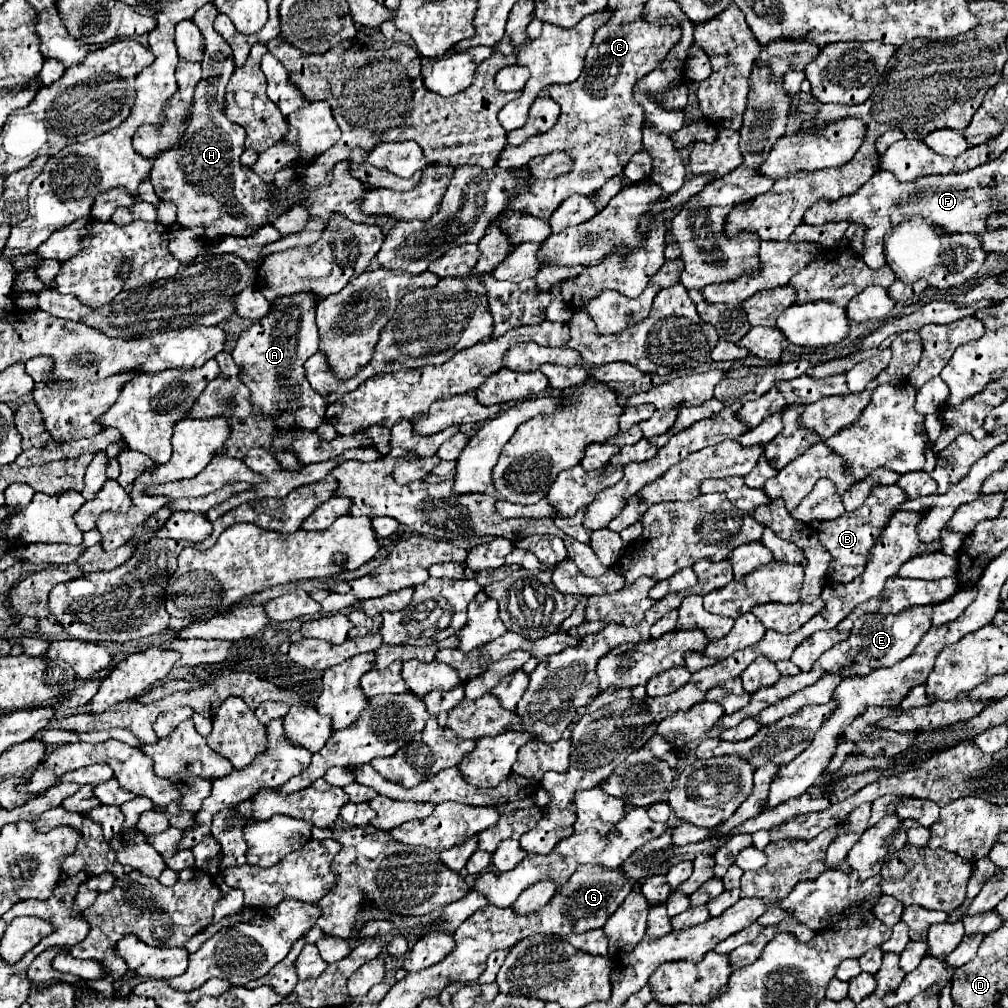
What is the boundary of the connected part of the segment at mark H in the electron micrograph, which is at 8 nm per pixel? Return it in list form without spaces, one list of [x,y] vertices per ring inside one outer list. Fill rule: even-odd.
[[[204,4],[196,14],[194,14],[194,24],[200,28],[206,48],[204,48],[204,60],[202,60],[202,80],[194,90],[194,100],[192,100],[192,110],[188,118],[184,120],[184,134],[178,138],[176,146],[170,150],[164,150],[150,172],[150,180],[154,184],[156,194],[162,200],[170,200],[178,206],[178,224],[194,230],[196,236],[202,240],[212,240],[216,236],[248,236],[256,232],[260,226],[266,224],[266,212],[272,208],[268,198],[282,196],[280,192],[276,194],[276,188],[268,188],[252,170],[244,170],[240,166],[240,154],[244,152],[244,128],[230,122],[228,116],[224,114],[224,90],[226,84],[234,72],[234,62],[232,62],[232,50],[228,50],[228,42],[220,38],[214,30],[214,18],[218,16],[216,6]]]

